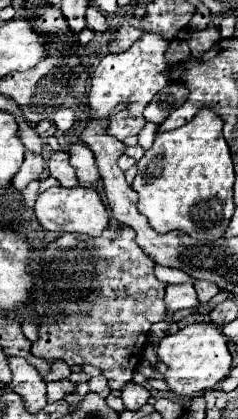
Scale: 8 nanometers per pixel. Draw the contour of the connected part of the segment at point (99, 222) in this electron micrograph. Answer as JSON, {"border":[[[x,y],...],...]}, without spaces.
{"border":[[[51,187],[37,197],[33,209],[35,209],[39,223],[47,231],[59,231],[59,233],[71,231],[71,233],[85,233],[85,235],[97,237],[109,225],[109,213],[101,197],[97,195],[97,191],[91,187],[75,187],[75,189]]]}

